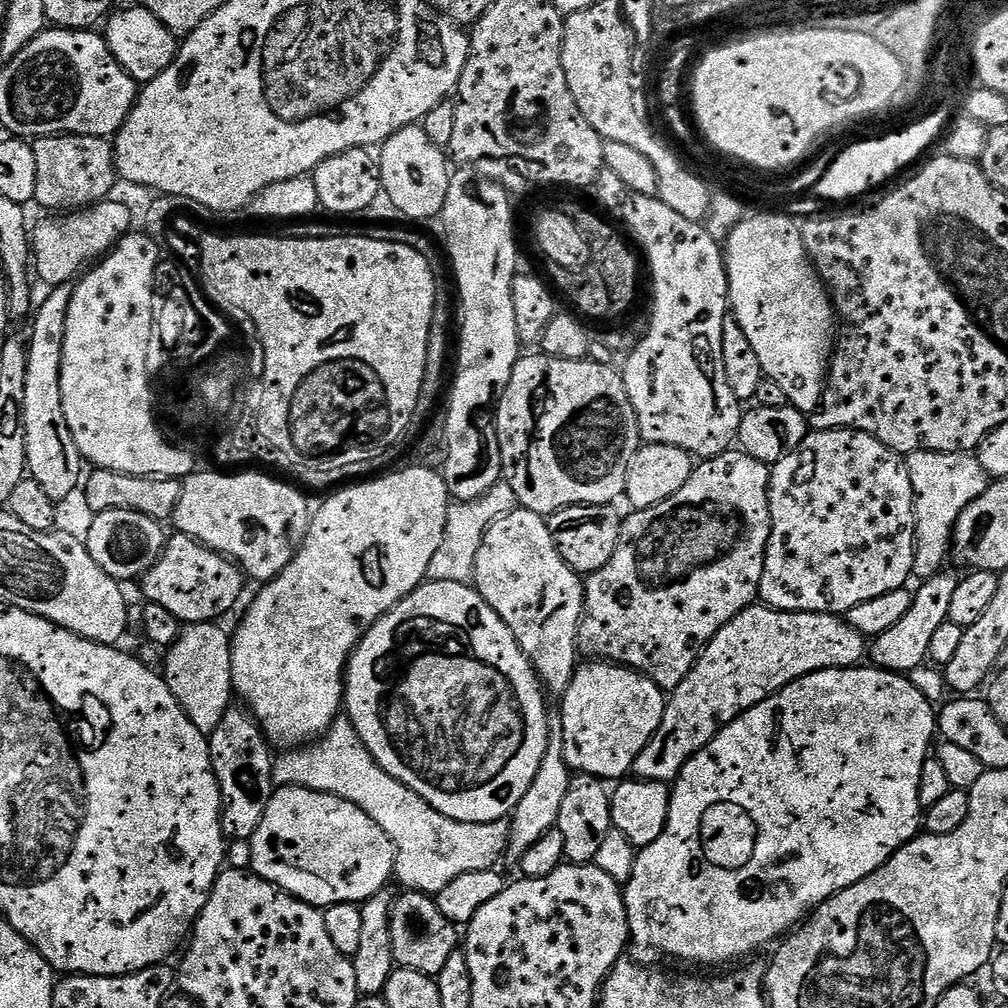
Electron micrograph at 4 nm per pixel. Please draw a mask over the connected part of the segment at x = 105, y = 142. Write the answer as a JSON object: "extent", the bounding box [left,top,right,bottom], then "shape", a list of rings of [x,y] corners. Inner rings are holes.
{"extent":[32,136,118,213],"shape":[[[41,136],[32,144],[34,162],[38,166],[37,205],[41,204],[49,213],[72,213],[88,208],[113,195],[112,187],[118,184],[114,144],[103,136]]]}

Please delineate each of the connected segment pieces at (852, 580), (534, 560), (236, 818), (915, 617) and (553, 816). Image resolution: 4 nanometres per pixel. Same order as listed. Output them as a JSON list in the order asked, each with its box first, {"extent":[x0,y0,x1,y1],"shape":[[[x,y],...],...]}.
[{"extent":[759,428,916,614],"shape":[[[836,428],[833,432],[809,431],[808,437],[786,458],[771,465],[768,477],[768,501],[770,502],[770,518],[772,533],[764,559],[764,573],[760,583],[759,599],[769,608],[777,608],[779,612],[830,612],[846,614],[854,606],[862,602],[870,602],[874,598],[882,598],[890,594],[890,590],[905,587],[913,579],[912,567],[916,557],[916,495],[910,482],[910,474],[905,457],[890,450],[878,438],[865,432],[853,432],[851,428]]]},{"extent":[474,506,584,698],"shape":[[[517,506],[513,512],[506,514],[502,518],[498,518],[498,522],[494,522],[490,525],[482,538],[482,546],[476,555],[474,587],[476,591],[480,593],[480,597],[500,615],[502,622],[506,622],[506,626],[514,634],[518,646],[527,654],[529,662],[532,664],[533,668],[535,668],[537,676],[540,677],[541,685],[546,686],[549,693],[552,691],[553,694],[556,695],[556,698],[563,697],[564,691],[570,686],[570,682],[574,678],[578,667],[576,639],[578,638],[578,630],[580,629],[580,619],[584,613],[584,580],[582,579],[581,573],[575,572],[562,558],[562,554],[558,554],[558,546],[554,546],[554,538],[548,529],[547,519],[539,516],[536,512],[531,512],[530,510]]]},{"extent":[208,707,274,842],"shape":[[[243,707],[240,708],[230,709],[221,720],[219,717],[215,721],[208,736],[208,749],[220,787],[220,821],[224,835],[229,841],[248,842],[258,830],[274,791],[274,755],[272,756],[273,749],[255,716]]]},{"extent":[870,571,957,674],"shape":[[[941,571],[939,576],[932,576],[929,580],[923,581],[919,585],[920,589],[915,589],[912,605],[910,610],[906,610],[906,618],[902,618],[902,622],[898,622],[894,626],[890,626],[890,630],[886,630],[881,636],[875,637],[870,644],[870,660],[877,668],[884,668],[887,672],[899,672],[901,674],[912,674],[912,671],[928,660],[928,651],[930,650],[930,638],[934,638],[938,626],[948,623],[948,615],[950,614],[950,602],[954,598],[954,590],[956,589],[957,573]]]},{"extent":[506,722,573,866],"shape":[[[559,722],[553,723],[548,733],[548,749],[542,758],[542,766],[534,782],[530,782],[530,790],[522,794],[522,802],[518,802],[518,806],[510,817],[512,829],[508,835],[506,860],[509,860],[512,866],[519,865],[526,850],[530,850],[530,846],[534,846],[538,838],[542,838],[547,832],[555,829],[558,822],[558,810],[562,810],[562,802],[566,798],[566,790],[570,790],[573,775],[572,769],[566,762],[562,726]]]}]

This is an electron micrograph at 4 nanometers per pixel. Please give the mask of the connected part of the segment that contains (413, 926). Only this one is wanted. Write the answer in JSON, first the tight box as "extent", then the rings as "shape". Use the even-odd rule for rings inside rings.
{"extent":[390,890,457,978],"shape":[[[404,890],[399,894],[401,896],[393,899],[390,918],[390,942],[397,965],[435,978],[442,966],[446,966],[450,954],[457,951],[457,925],[448,921],[442,910],[438,910],[435,899],[429,893]]]}

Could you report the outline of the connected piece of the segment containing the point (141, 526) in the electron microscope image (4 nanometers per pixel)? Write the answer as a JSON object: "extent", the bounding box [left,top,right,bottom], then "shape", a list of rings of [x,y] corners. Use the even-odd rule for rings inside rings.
{"extent":[86,510,165,581],"shape":[[[106,510],[95,513],[91,519],[92,525],[86,535],[90,558],[94,558],[94,562],[98,562],[98,566],[102,566],[102,570],[106,570],[106,574],[115,580],[139,581],[156,565],[164,552],[165,525],[146,514],[138,514],[134,510]]]}

